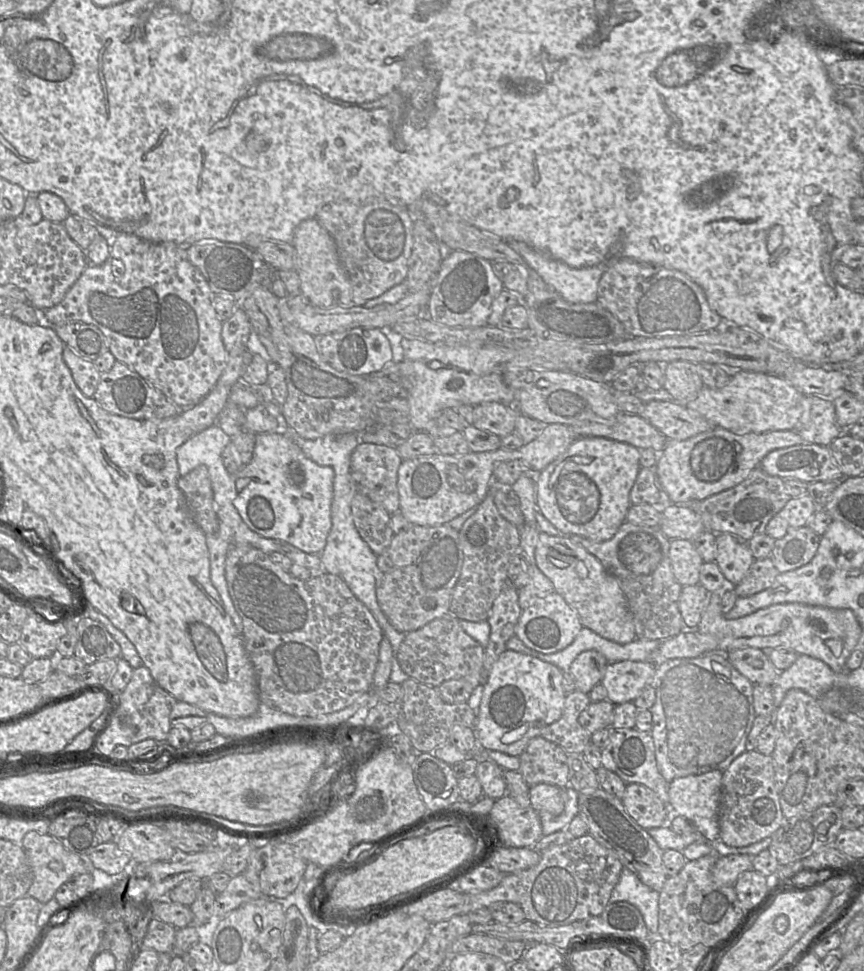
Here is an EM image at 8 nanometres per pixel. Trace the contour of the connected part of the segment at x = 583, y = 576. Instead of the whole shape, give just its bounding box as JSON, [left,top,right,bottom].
[535,532,636,644]

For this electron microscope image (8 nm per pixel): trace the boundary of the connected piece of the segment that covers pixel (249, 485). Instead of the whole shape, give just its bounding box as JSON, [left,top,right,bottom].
[234,432,334,554]

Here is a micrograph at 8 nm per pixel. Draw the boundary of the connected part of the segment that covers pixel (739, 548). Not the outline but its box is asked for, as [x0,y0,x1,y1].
[716,533,754,587]

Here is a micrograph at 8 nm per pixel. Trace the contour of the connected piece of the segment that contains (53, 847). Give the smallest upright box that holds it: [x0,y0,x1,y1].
[22,831,95,904]

